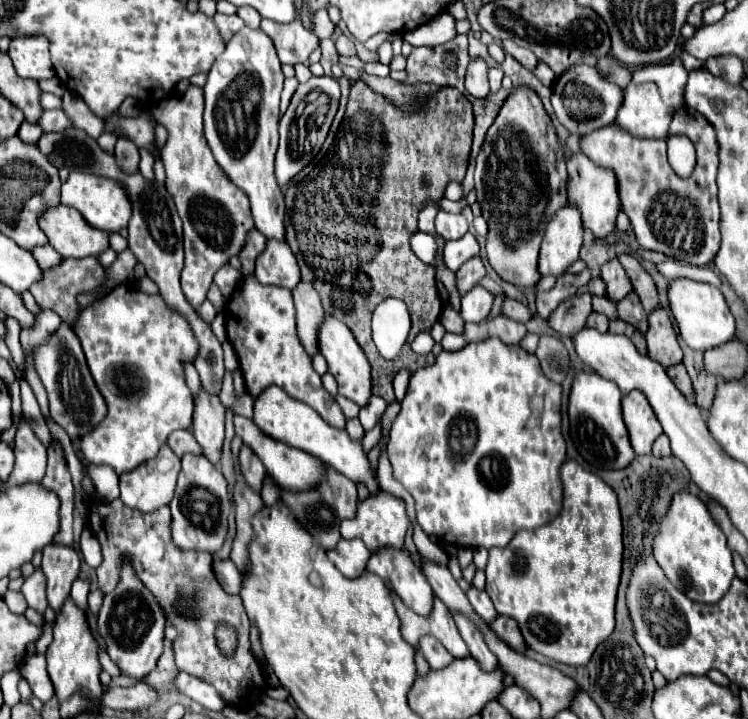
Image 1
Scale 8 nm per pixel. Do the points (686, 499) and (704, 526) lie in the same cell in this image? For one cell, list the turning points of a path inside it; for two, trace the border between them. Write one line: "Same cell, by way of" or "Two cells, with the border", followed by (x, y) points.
Same cell, by way of (696, 513)

